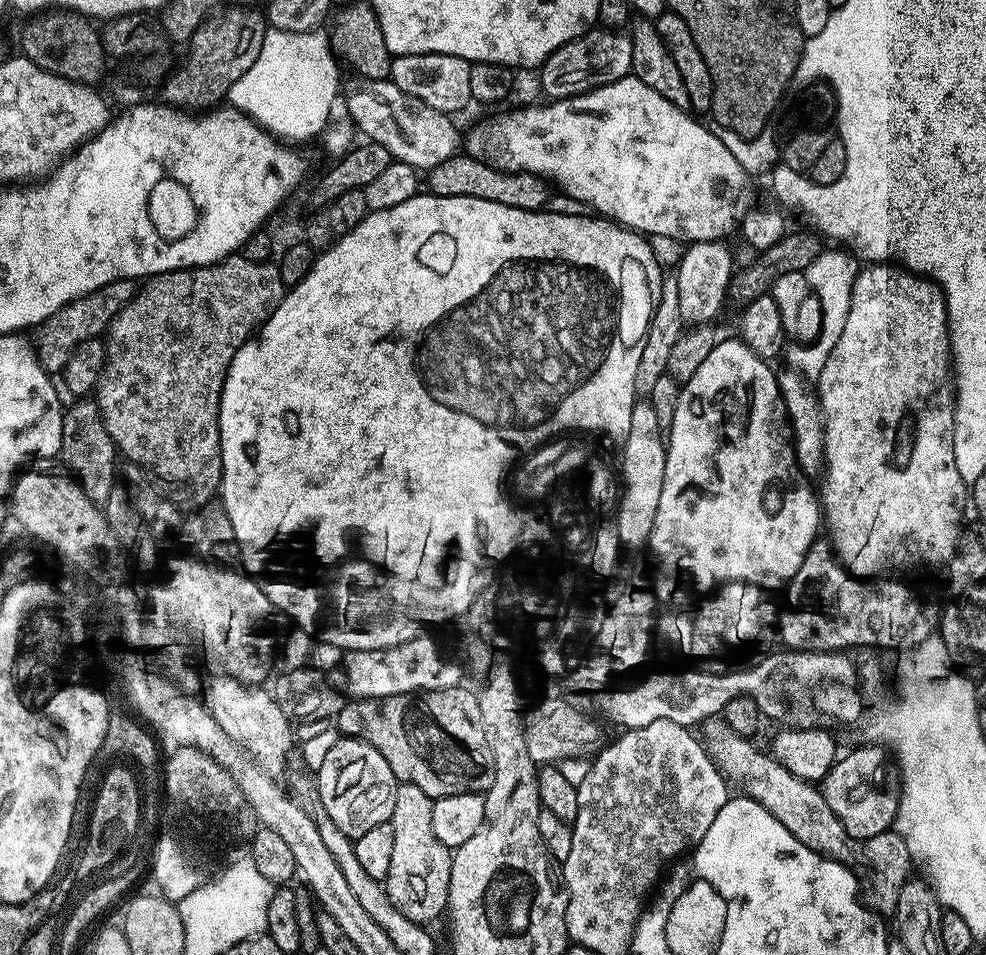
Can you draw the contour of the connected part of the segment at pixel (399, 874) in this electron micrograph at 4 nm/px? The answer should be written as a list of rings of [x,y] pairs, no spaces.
[[[412,783],[396,787],[394,814],[389,820],[394,834],[390,866],[384,881],[386,894],[408,920],[423,926],[447,911],[453,851],[438,840],[433,830],[433,797]]]

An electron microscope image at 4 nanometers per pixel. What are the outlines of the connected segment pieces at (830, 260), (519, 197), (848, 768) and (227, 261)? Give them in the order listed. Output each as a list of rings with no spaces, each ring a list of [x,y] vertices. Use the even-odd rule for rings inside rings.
[[[828,248],[823,249],[818,258],[807,267],[805,276],[815,296],[819,298],[819,305],[822,306],[822,330],[817,343],[811,345],[793,343],[785,349],[784,358],[787,358],[789,367],[796,368],[813,382],[819,379],[826,358],[837,345],[846,327],[847,315],[852,305],[853,282],[856,280],[859,269],[860,262],[857,262],[854,257],[840,250],[828,250]]]
[[[457,154],[438,162],[438,166],[427,169],[427,191],[442,198],[482,198],[486,202],[498,202],[518,210],[535,212],[543,209],[548,200],[549,185],[539,176],[529,172],[503,172],[486,162],[476,160],[467,154]]]
[[[875,742],[861,745],[846,756],[841,755],[818,787],[847,834],[865,840],[889,831],[895,825],[900,805],[900,771],[883,745]]]
[[[243,254],[227,256],[217,264],[207,264],[201,268],[179,268],[173,272],[164,272],[143,281],[142,287],[133,296],[130,303],[124,305],[118,315],[108,325],[106,343],[108,362],[104,367],[104,377],[98,385],[98,403],[100,413],[110,430],[110,438],[116,443],[125,461],[134,463],[154,481],[156,488],[176,504],[181,510],[195,510],[213,501],[220,487],[222,474],[222,454],[220,453],[220,395],[224,389],[224,379],[228,373],[234,354],[254,333],[274,314],[285,294],[286,286],[280,277],[280,269],[275,263],[262,260],[248,260]]]

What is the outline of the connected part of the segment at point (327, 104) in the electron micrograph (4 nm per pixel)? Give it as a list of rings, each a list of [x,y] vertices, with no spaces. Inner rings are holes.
[[[269,27],[264,34],[262,50],[258,50],[258,58],[254,58],[254,66],[250,66],[250,70],[246,70],[246,74],[242,74],[242,78],[238,78],[238,82],[234,82],[234,86],[230,86],[226,97],[227,103],[235,108],[236,111],[243,112],[245,116],[249,116],[252,120],[256,121],[264,131],[271,132],[273,136],[279,138],[281,141],[296,142],[292,140],[308,140],[311,136],[319,137],[329,121],[333,119],[334,113],[332,113],[332,107],[338,104],[338,93],[342,88],[342,80],[340,84],[340,72],[336,69],[336,64],[338,65],[338,60],[333,53],[330,36],[327,31],[287,32],[286,30]]]

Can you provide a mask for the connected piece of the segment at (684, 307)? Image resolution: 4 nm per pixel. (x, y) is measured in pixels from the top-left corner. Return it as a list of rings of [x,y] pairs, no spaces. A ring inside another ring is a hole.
[[[698,240],[687,245],[684,257],[676,268],[674,279],[678,286],[678,310],[682,314],[685,325],[708,326],[712,319],[724,308],[724,299],[729,299],[730,285],[734,275],[734,252],[727,248],[727,243],[718,240]]]

